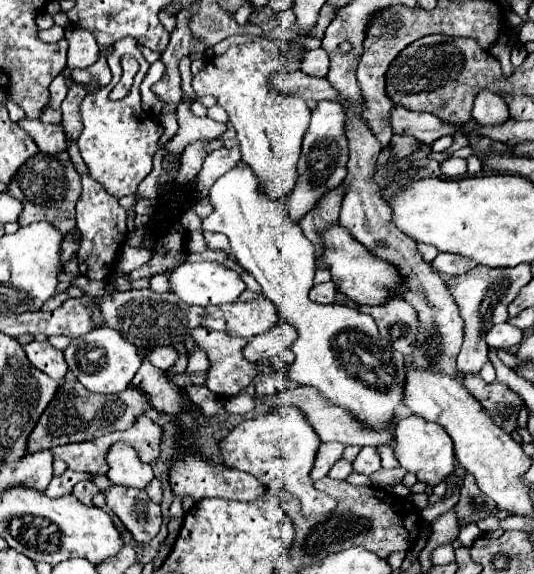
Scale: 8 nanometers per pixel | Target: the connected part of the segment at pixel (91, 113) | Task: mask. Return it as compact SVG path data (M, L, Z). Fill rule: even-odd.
M120 39L114 45L114 51L126 51L128 55L134 55L136 61L140 63L140 71L138 71L138 75L134 79L134 85L132 85L128 97L124 97L120 101L110 101L108 93L118 83L118 79L122 75L122 69L120 69L122 55L120 53L112 53L110 55L110 69L112 69L110 85L102 87L100 91L96 91L92 95L88 93L86 99L80 105L84 131L82 131L80 139L78 139L78 149L80 149L80 155L86 161L90 173L92 173L92 179L98 181L110 195L124 197L124 195L136 193L138 183L144 181L146 175L152 171L152 159L154 159L154 155L158 151L158 139L164 133L164 125L158 119L154 121L142 109L138 87L140 87L140 83L142 83L142 79L144 79L144 75L146 75L150 65L142 57L142 53L138 51L136 41ZM128 129L130 129L130 133L128 133Z

